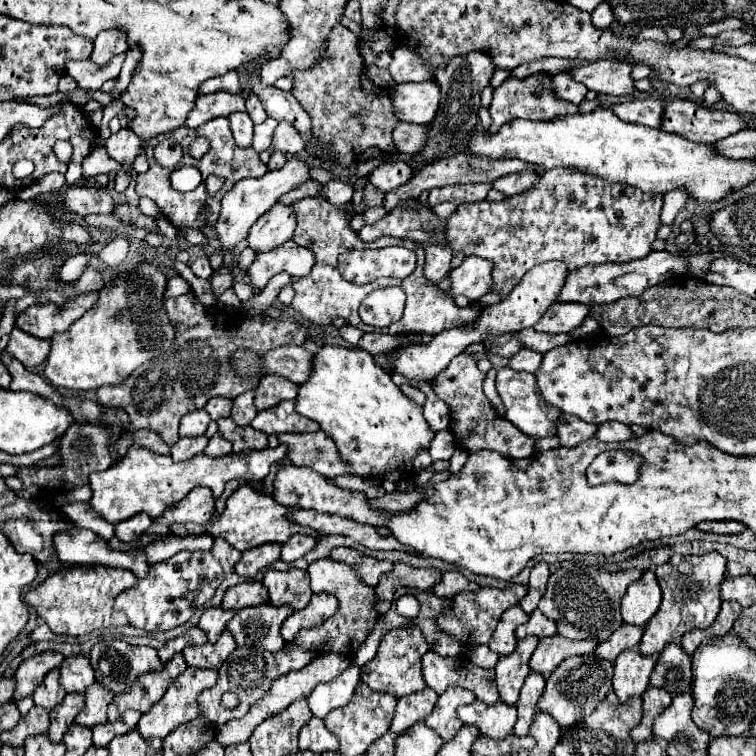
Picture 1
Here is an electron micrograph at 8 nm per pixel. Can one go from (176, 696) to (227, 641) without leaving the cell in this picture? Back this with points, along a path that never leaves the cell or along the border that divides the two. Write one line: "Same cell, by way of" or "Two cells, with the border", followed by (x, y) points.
Two cells, with the border (188, 667), (199, 670), (218, 670)

